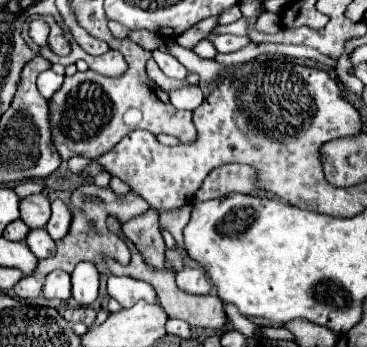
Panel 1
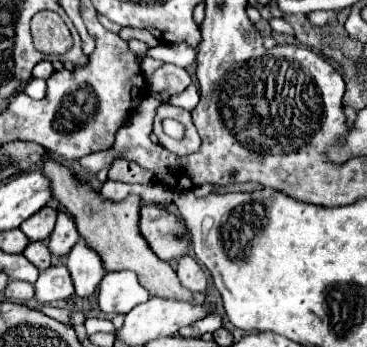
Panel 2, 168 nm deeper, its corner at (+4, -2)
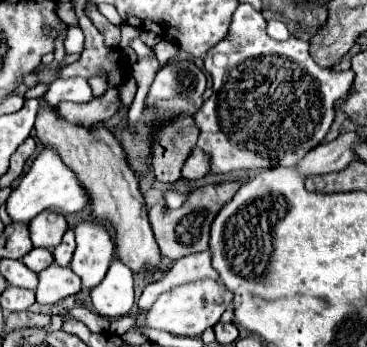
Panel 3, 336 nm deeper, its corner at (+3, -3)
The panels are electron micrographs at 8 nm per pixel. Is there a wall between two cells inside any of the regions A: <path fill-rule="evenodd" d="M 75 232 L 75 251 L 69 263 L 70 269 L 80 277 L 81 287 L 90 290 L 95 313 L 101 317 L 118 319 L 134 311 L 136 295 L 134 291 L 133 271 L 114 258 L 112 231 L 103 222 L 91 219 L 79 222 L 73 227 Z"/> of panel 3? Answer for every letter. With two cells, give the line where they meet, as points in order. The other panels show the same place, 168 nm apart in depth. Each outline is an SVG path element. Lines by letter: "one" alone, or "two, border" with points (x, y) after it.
A: two, border (114, 258), (103, 278), (90, 290)

